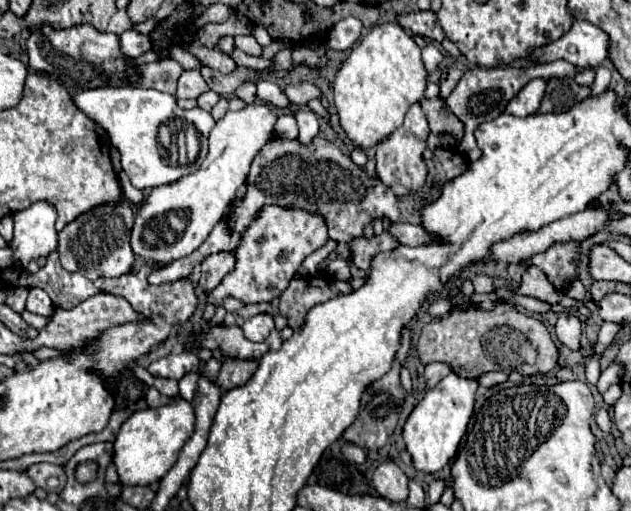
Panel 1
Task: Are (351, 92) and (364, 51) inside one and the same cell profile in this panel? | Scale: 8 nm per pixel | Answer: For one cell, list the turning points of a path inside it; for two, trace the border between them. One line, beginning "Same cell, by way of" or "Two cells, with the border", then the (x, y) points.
Same cell, by way of (348, 90)

